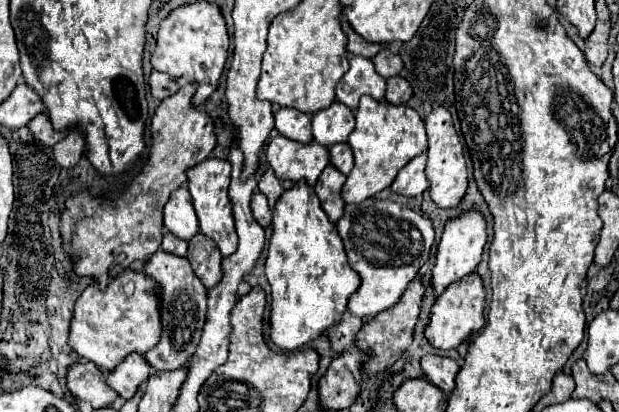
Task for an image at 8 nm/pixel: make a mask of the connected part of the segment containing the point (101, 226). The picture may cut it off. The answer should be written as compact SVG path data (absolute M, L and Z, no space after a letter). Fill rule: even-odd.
M186 84L182 86L176 94L170 98L162 100L162 104L156 108L150 124L152 132L152 148L148 152L146 164L136 172L136 176L130 180L130 184L124 188L124 192L118 198L94 198L90 196L88 190L80 190L76 196L70 198L72 202L72 212L62 212L62 222L64 218L74 218L72 226L72 236L70 236L70 248L74 254L74 274L76 276L90 276L100 288L106 288L108 282L122 270L126 270L132 262L144 260L152 256L162 242L162 210L166 200L170 198L172 190L180 188L186 182L186 170L200 164L206 160L216 146L216 136L214 136L214 124L212 118L192 106L192 96L196 92L196 84Z

